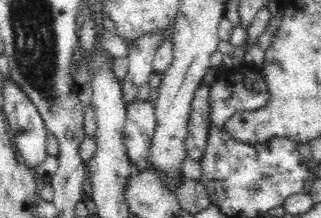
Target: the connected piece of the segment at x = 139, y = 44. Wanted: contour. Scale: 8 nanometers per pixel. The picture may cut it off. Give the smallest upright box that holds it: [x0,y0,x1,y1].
[120,30,165,106]

